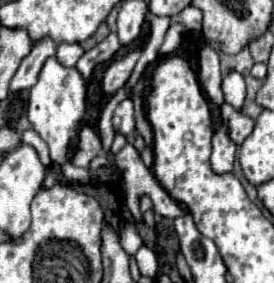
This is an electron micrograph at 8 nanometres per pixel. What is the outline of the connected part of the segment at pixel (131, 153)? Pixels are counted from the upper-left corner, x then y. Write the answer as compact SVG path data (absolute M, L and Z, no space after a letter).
M126 144L116 156L114 164L124 170L123 183L123 203L132 212L136 221L142 218L142 212L139 209L139 202L142 196L148 196L154 202L154 212L166 218L178 218L184 216L184 210L168 196L168 192L158 184L150 168L142 162L140 152L132 146Z

